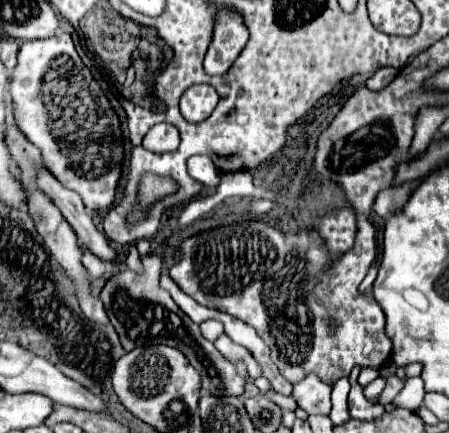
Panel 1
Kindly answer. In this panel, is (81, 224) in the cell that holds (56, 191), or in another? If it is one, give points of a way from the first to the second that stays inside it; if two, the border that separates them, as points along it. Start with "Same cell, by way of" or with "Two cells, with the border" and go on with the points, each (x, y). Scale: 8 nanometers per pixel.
Same cell, by way of (70, 208)

